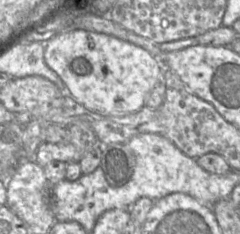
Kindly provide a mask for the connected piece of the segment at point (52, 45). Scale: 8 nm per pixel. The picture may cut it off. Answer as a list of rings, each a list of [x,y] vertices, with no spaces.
[[[82,29],[64,30],[56,34],[55,36],[53,36],[51,39],[49,39],[45,46],[44,60],[45,60],[45,63],[53,71],[55,71],[58,74],[58,76],[63,80],[63,82],[66,84],[66,86],[72,93],[73,98],[78,103],[82,104],[83,106],[85,106],[86,108],[94,112],[100,113],[105,116],[121,117],[121,116],[125,116],[125,115],[137,112],[143,106],[145,106],[145,101],[148,95],[153,90],[153,88],[158,84],[158,82],[163,79],[162,68],[160,67],[157,60],[145,49],[111,35],[88,31],[88,30],[82,30]]]

